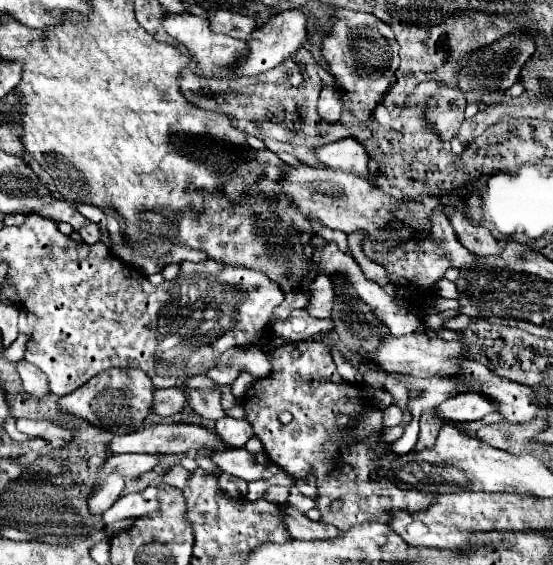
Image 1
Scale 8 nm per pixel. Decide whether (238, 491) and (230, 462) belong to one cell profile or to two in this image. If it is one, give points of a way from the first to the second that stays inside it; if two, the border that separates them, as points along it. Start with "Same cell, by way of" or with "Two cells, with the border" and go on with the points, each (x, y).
Two cells, with the border (220, 472), (229, 473), (230, 475), (236, 476), (237, 478), (245, 479), (248, 482)

